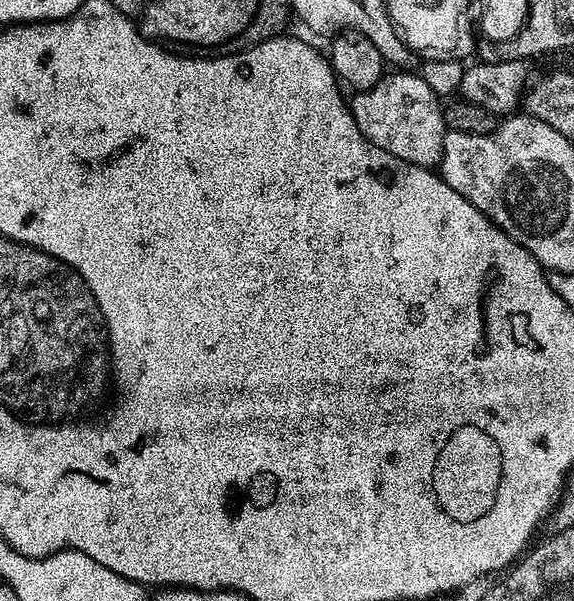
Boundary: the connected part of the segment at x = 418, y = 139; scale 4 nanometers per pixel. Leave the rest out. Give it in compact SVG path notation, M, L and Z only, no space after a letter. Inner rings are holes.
M414 71L387 72L371 89L355 92L349 98L350 114L356 121L356 127L376 147L388 151L396 159L404 159L404 163L419 165L425 169L434 169L442 159L444 135L448 132L443 115L443 102L428 87L427 83Z

